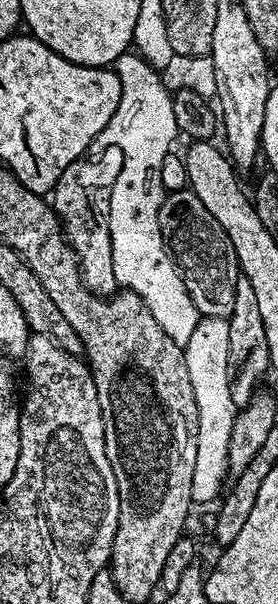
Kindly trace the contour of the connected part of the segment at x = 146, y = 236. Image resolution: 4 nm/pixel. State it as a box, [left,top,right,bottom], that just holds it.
[90,52,239,503]

